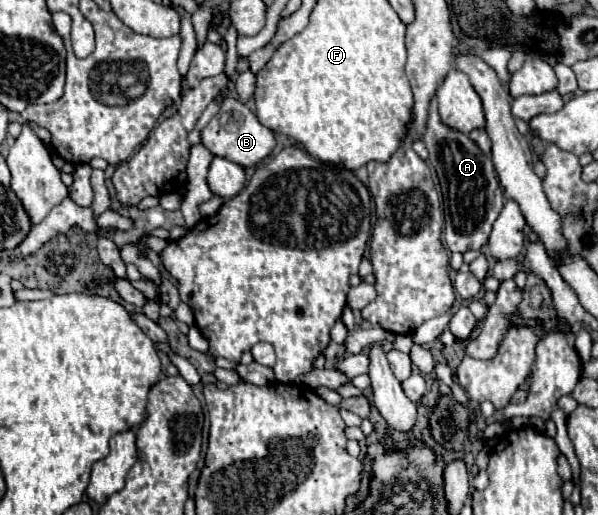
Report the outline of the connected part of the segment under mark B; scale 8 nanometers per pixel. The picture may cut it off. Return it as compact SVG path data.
M225 99L221 103L221 111L207 123L207 127L201 131L201 143L215 155L229 159L233 163L239 163L243 167L253 167L259 161L263 161L275 147L273 131L263 127L251 109L237 101L237 99Z

